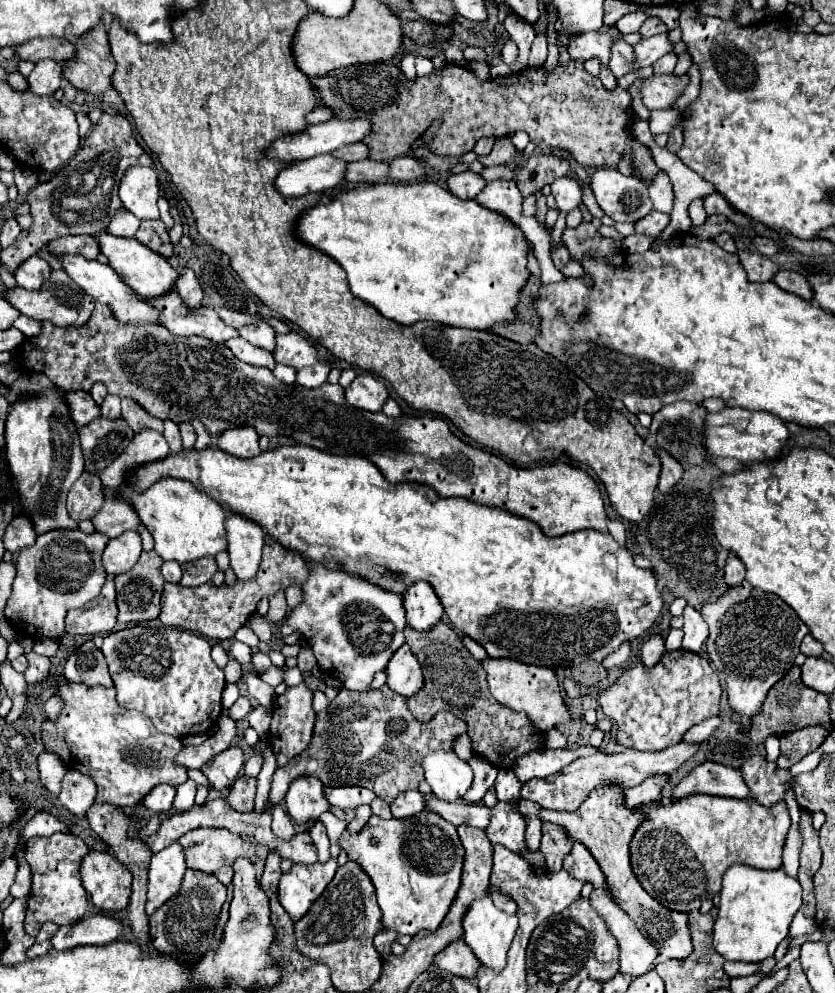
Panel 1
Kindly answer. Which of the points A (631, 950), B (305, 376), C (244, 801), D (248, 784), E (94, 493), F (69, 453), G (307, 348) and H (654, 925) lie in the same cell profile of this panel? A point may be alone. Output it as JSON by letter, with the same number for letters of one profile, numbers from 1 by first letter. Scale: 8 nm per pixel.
{"A":1,"B":2,"C":3,"D":3,"E":4,"F":5,"G":6,"H":7}

